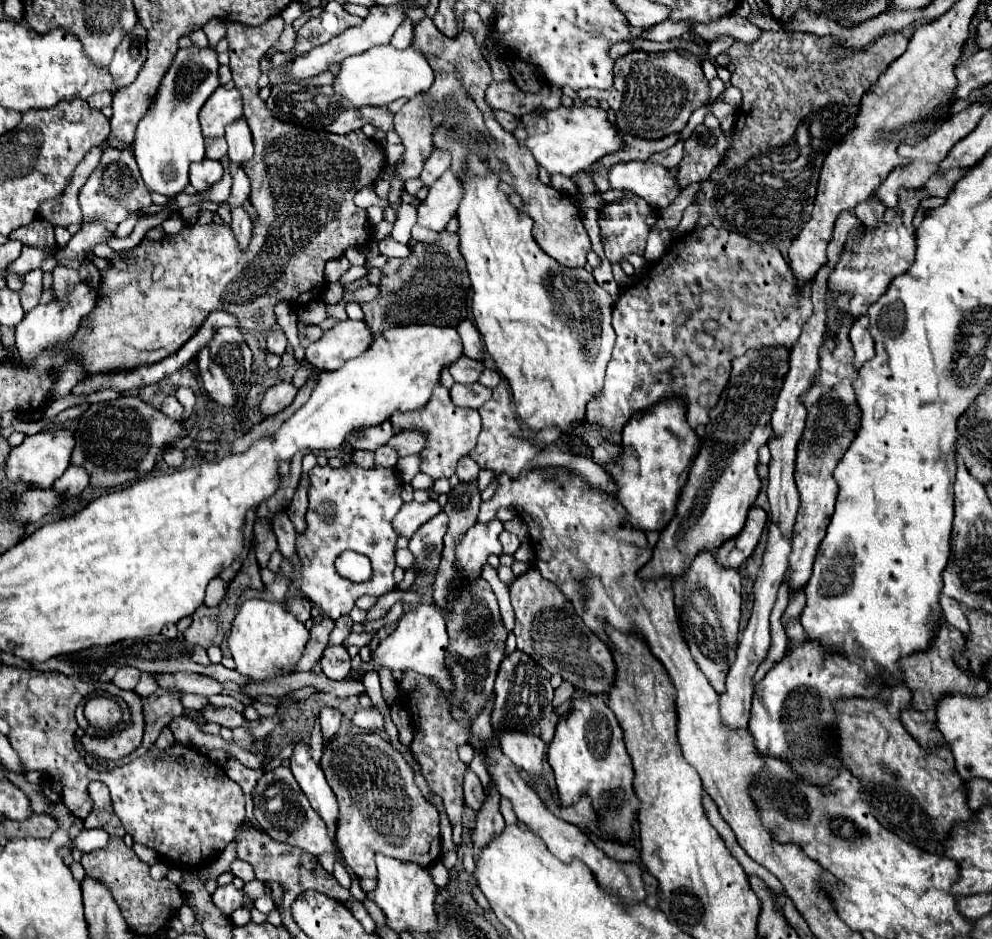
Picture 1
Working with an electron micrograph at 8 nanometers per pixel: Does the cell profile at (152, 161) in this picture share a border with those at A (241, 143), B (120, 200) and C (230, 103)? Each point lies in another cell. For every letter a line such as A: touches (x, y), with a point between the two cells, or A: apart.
A: apart
B: touches (139, 169)
C: touches (199, 112)

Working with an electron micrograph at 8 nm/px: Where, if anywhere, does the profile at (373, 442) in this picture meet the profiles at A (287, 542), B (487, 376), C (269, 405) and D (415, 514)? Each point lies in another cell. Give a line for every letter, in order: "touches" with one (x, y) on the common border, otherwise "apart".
A: apart
B: apart
C: apart
D: apart

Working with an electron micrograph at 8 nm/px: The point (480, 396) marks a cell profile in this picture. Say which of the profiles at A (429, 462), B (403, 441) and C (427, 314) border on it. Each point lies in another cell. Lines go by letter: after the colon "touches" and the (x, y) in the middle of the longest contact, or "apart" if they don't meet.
A: touches (458, 405)
B: apart
C: apart

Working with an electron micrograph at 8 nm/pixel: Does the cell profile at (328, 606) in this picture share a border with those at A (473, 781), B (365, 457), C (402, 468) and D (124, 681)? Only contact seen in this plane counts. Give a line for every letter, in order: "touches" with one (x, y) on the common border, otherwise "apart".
A: apart
B: touches (361, 466)
C: touches (397, 476)
D: apart

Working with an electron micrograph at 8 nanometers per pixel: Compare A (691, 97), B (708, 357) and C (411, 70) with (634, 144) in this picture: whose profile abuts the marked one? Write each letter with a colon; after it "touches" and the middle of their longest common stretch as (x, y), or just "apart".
A: touches (649, 138)
B: apart
C: apart

